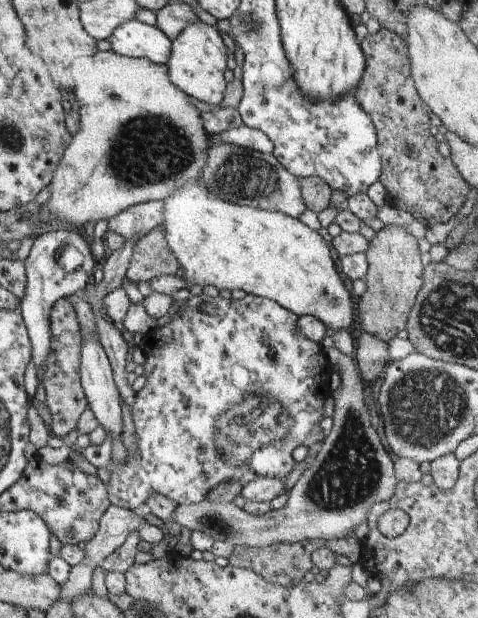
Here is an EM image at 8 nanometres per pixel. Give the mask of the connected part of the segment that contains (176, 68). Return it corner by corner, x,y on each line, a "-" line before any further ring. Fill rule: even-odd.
198,20
188,25
171,44
167,62
170,80
190,97
194,96
206,104
220,104
227,87
224,79
226,50
220,33
209,24

